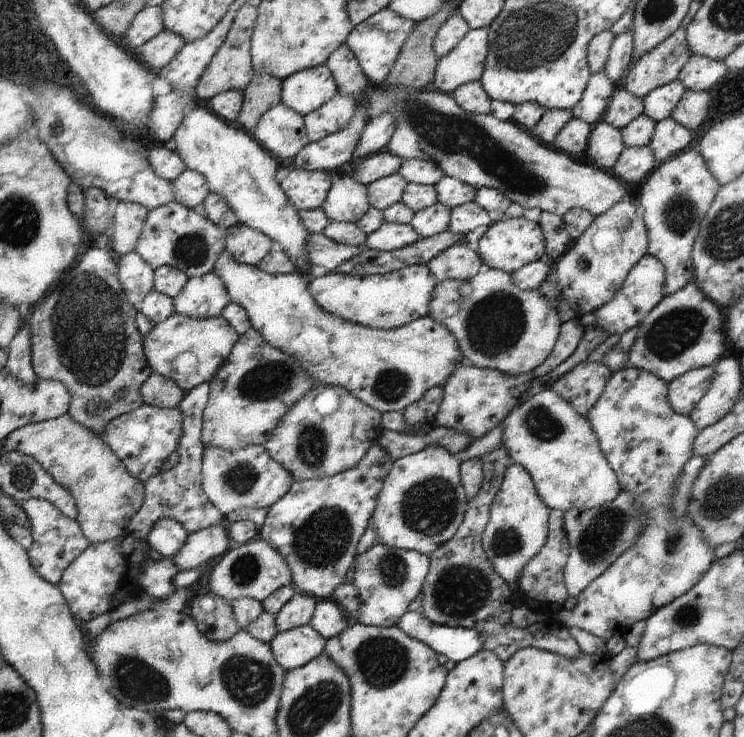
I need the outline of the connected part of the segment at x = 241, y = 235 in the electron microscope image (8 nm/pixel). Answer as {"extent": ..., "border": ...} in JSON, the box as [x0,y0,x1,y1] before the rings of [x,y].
{"extent":[227,224,272,266],"border":[[[238,224],[227,230],[227,252],[240,265],[257,266],[270,252],[272,240],[262,232]]]}

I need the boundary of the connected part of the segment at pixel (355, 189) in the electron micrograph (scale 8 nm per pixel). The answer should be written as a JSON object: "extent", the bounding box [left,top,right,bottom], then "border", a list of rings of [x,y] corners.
{"extent":[322,176,370,223],"border":[[[350,176],[334,177],[322,211],[328,221],[356,223],[370,211],[367,186],[355,182]]]}

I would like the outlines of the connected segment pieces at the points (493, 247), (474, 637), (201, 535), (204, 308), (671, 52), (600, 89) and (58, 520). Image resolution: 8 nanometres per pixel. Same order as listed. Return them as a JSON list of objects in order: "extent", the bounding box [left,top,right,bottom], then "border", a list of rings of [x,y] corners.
[{"extent":[477,218,545,275],"border":[[[501,218],[493,223],[486,234],[480,238],[477,254],[481,257],[481,262],[485,268],[499,269],[512,275],[526,264],[538,261],[544,256],[545,243],[542,230],[536,222],[520,218]]]},{"extent":[396,612,484,664],"border":[[[406,612],[399,618],[396,627],[426,644],[435,653],[444,654],[449,658],[450,664],[474,656],[482,650],[484,644],[484,637],[476,630],[434,624],[426,618],[426,615],[418,612]]]},{"extent":[171,525,233,572],"border":[[[221,525],[211,526],[189,534],[182,550],[171,559],[178,572],[186,572],[206,566],[212,558],[224,556],[233,545]]]},{"extent":[173,272,231,319],"border":[[[213,272],[202,277],[191,277],[173,299],[174,313],[194,319],[221,317],[231,304],[222,280]]]},{"extent":[622,1,700,99],"border":[[[700,1],[692,2],[686,17],[681,21],[680,27],[669,38],[666,38],[660,45],[657,45],[654,50],[650,50],[650,52],[644,54],[630,66],[630,70],[628,70],[625,78],[622,80],[622,88],[628,90],[637,98],[644,99],[647,95],[650,95],[652,90],[679,79],[682,68],[689,62],[692,54],[687,44],[687,27],[691,24],[696,12],[700,8]]]},{"extent":[571,71,616,126],"border":[[[604,71],[592,75],[583,98],[571,111],[572,117],[592,126],[599,123],[605,116],[616,88],[616,84],[610,80]]]},{"extent":[17,498,91,585],"border":[[[32,498],[30,500],[18,501],[17,503],[28,515],[31,522],[33,541],[32,546],[26,551],[30,564],[44,580],[47,580],[50,584],[57,585],[62,578],[64,570],[88,548],[91,542],[86,540],[86,536],[84,536],[76,519],[72,520],[64,516],[50,502]]]}]

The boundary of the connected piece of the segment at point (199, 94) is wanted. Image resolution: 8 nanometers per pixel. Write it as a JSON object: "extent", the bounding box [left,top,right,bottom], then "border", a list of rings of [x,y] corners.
{"extent":[195,3,258,104],"border":[[[248,3],[239,9],[224,43],[218,48],[218,52],[195,87],[196,98],[200,103],[205,104],[214,96],[227,91],[240,90],[243,92],[252,81],[255,71],[252,67],[251,39],[258,14],[258,7],[250,6]]]}

